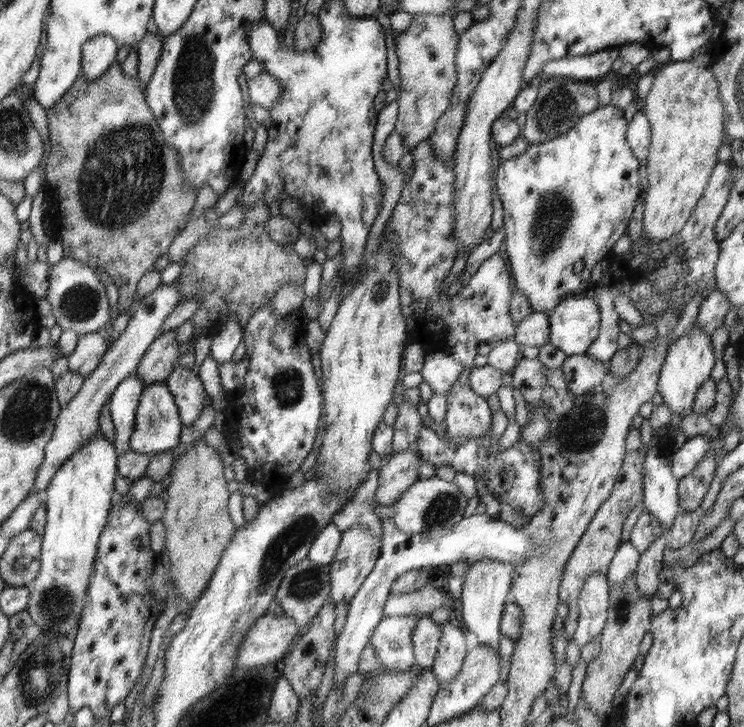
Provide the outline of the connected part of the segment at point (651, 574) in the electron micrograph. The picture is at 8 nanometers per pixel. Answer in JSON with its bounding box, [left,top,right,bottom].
[636,529,670,599]

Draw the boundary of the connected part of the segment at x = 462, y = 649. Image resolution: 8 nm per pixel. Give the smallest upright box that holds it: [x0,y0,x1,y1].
[431,622,466,684]

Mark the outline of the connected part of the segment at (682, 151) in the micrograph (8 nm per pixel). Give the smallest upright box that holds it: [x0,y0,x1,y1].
[640,61,724,241]

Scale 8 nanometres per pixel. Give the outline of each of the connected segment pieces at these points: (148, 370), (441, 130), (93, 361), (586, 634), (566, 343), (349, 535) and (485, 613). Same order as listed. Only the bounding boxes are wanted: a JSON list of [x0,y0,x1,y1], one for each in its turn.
[[136,331,180,385],[430,99,468,159],[66,332,108,378],[572,573,609,648],[549,295,601,355],[329,526,381,605],[462,558,513,650]]

